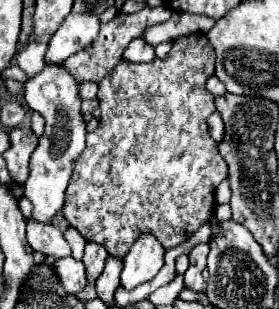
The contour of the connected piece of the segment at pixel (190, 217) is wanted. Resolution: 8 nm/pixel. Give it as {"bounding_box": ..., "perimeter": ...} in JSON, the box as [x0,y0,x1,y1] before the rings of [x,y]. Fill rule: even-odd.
{"bounding_box":[64,34,228,256],"perimeter":[[[190,34],[176,38],[164,60],[156,58],[148,64],[122,60],[100,82],[100,128],[88,134],[86,150],[76,160],[76,172],[66,188],[64,216],[86,240],[102,244],[110,256],[126,256],[144,232],[156,234],[164,248],[178,246],[212,216],[216,186],[228,176],[228,166],[206,124],[208,116],[216,112],[214,94],[206,90],[206,80],[214,74],[214,60],[214,48],[206,36]]]}

